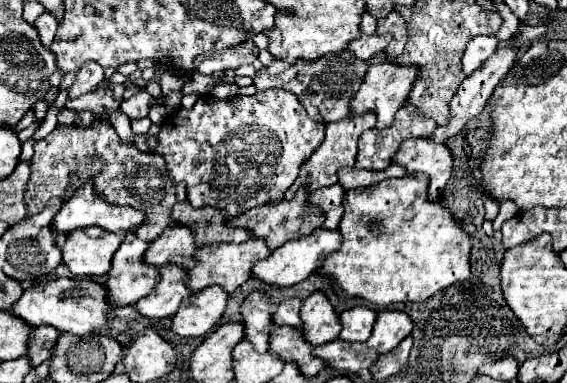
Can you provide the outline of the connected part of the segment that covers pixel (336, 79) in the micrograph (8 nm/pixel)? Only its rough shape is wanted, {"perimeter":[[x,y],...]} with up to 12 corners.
{"perimeter":[[346,50],[310,66],[272,62],[258,90],[292,92],[318,122],[348,116],[366,62]]}

